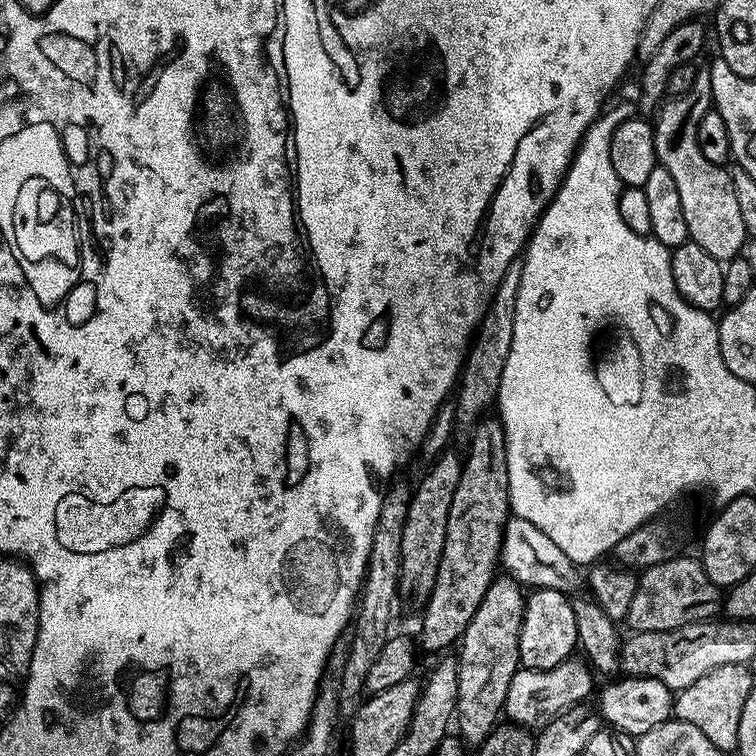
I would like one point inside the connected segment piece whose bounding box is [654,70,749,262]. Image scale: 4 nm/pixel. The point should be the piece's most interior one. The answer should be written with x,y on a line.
715,221

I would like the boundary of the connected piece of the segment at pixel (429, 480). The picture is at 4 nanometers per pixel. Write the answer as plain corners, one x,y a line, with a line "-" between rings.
452,450
445,451
431,461
432,469
415,485
412,501
408,503
406,522
402,526
400,543
400,575
398,592
401,597
413,600
418,606
424,606
438,574
440,555
446,546
446,522
450,518
450,502
454,490
458,490
461,457
455,456

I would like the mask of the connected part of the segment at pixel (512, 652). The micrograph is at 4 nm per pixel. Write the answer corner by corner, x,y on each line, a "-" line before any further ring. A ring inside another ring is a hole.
498,576
493,580
482,602
480,602
472,620
470,620
465,632
461,636
458,649
460,654
456,656
459,670
459,698
456,700
456,727
461,741
470,748
481,746
497,727
497,718
500,718
506,691
509,690
510,680
520,668
520,651
518,650
518,638
520,637
521,620
524,617
524,602
526,596
523,587
509,576

